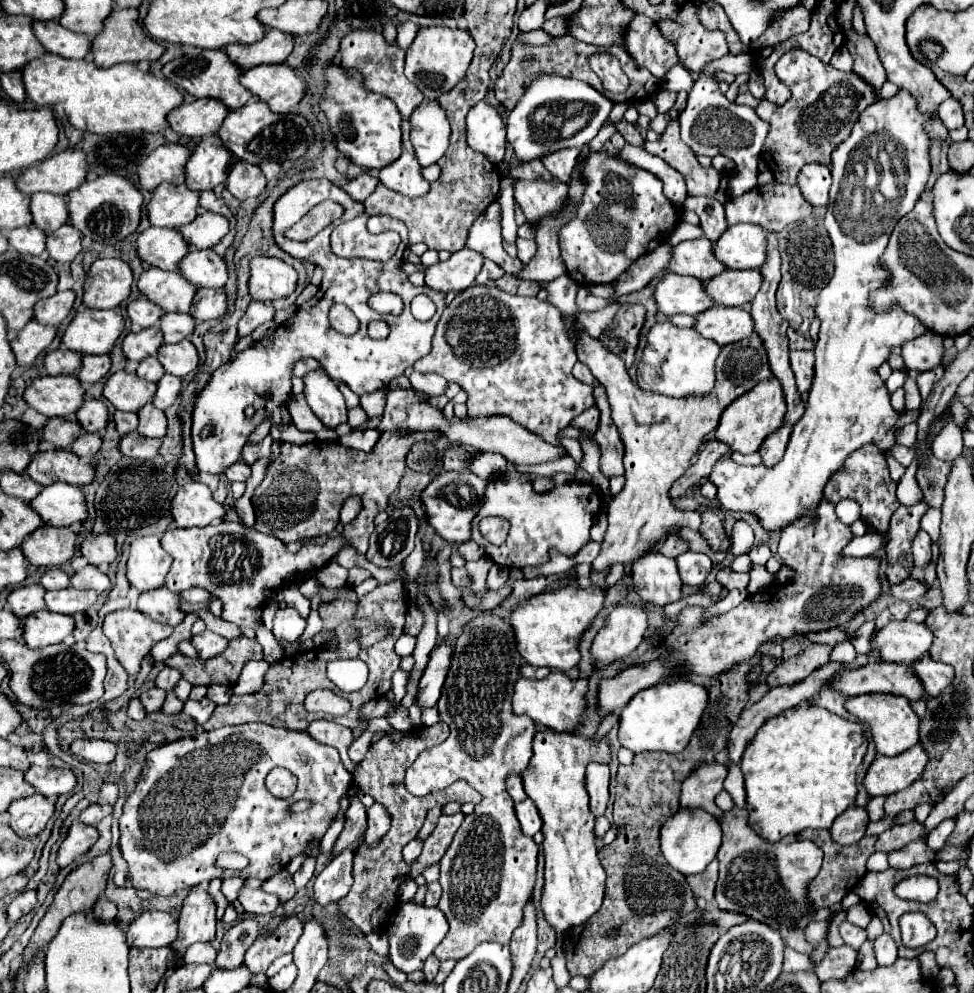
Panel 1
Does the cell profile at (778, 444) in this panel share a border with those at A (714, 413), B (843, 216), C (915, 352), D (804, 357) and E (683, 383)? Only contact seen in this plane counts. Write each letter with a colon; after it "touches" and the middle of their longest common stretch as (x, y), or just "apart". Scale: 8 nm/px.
A: apart
B: touches (783, 453)
C: apart
D: apart
E: apart

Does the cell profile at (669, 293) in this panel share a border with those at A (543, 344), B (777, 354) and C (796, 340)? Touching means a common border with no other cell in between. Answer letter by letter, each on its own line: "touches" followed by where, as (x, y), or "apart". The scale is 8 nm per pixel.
A: apart
B: apart
C: apart

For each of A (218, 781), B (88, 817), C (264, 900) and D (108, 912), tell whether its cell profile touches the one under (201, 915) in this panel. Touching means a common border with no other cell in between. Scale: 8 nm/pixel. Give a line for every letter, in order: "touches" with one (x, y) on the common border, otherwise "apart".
A: touches (197, 886)
B: apart
C: apart
D: apart

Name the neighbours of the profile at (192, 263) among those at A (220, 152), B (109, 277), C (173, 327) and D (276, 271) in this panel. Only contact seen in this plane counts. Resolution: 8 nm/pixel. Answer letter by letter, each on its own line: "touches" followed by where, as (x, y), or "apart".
A: apart
B: apart
C: apart
D: apart

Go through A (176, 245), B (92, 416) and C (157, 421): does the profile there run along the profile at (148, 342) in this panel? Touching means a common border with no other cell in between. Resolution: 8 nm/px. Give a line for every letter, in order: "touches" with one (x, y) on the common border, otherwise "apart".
A: apart
B: apart
C: apart

